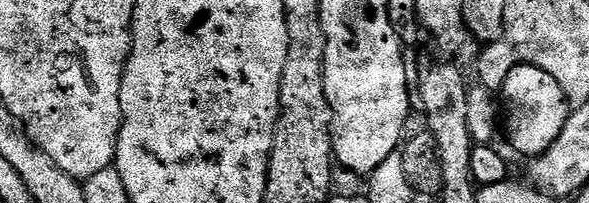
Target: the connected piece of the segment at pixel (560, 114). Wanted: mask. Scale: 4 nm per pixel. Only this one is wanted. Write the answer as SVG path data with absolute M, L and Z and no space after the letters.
M519 64L507 72L507 80L499 91L499 102L503 107L503 134L509 137L514 152L522 154L525 160L537 158L559 140L559 132L563 132L571 113L559 80L555 80L551 72L543 72L543 68L531 64Z

